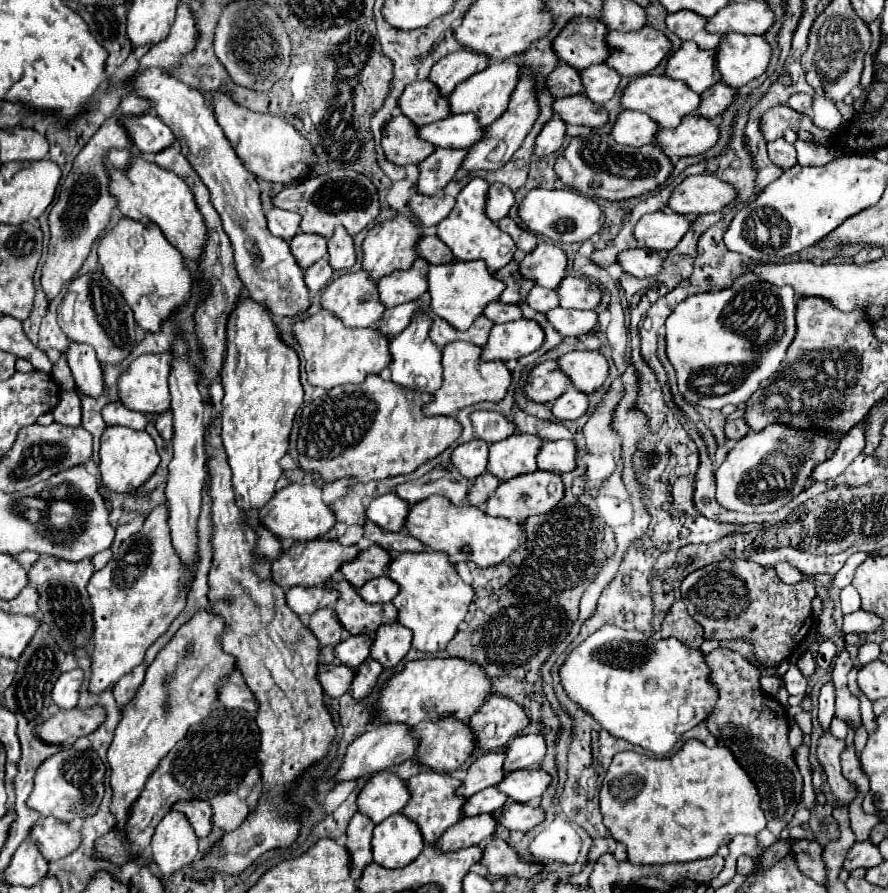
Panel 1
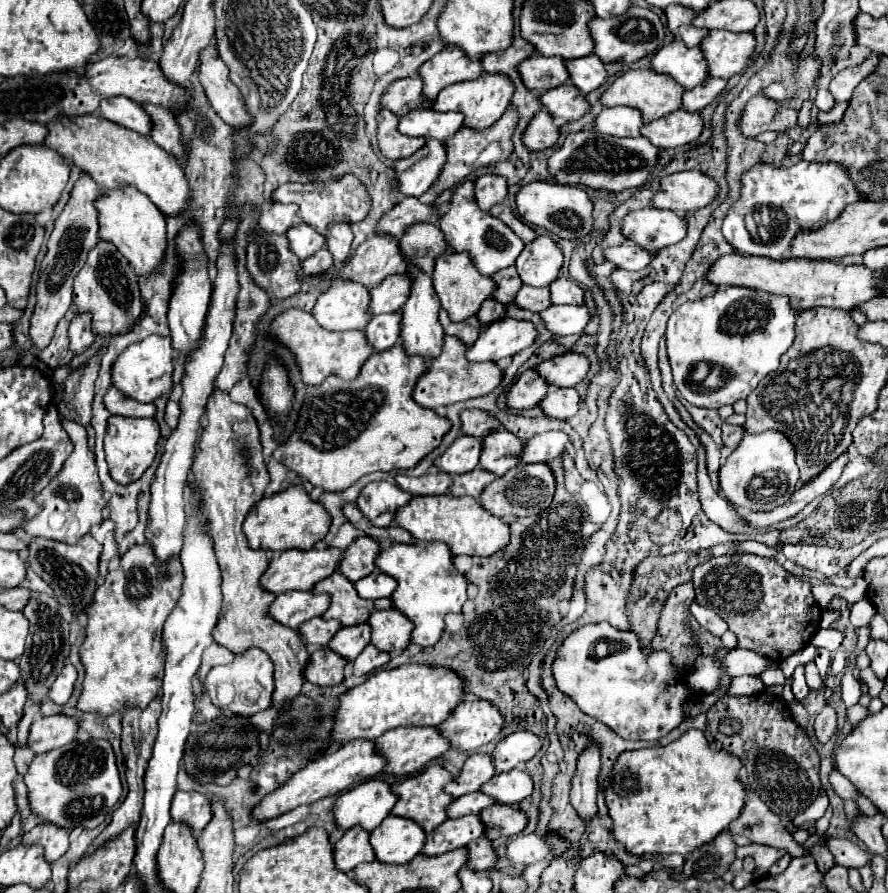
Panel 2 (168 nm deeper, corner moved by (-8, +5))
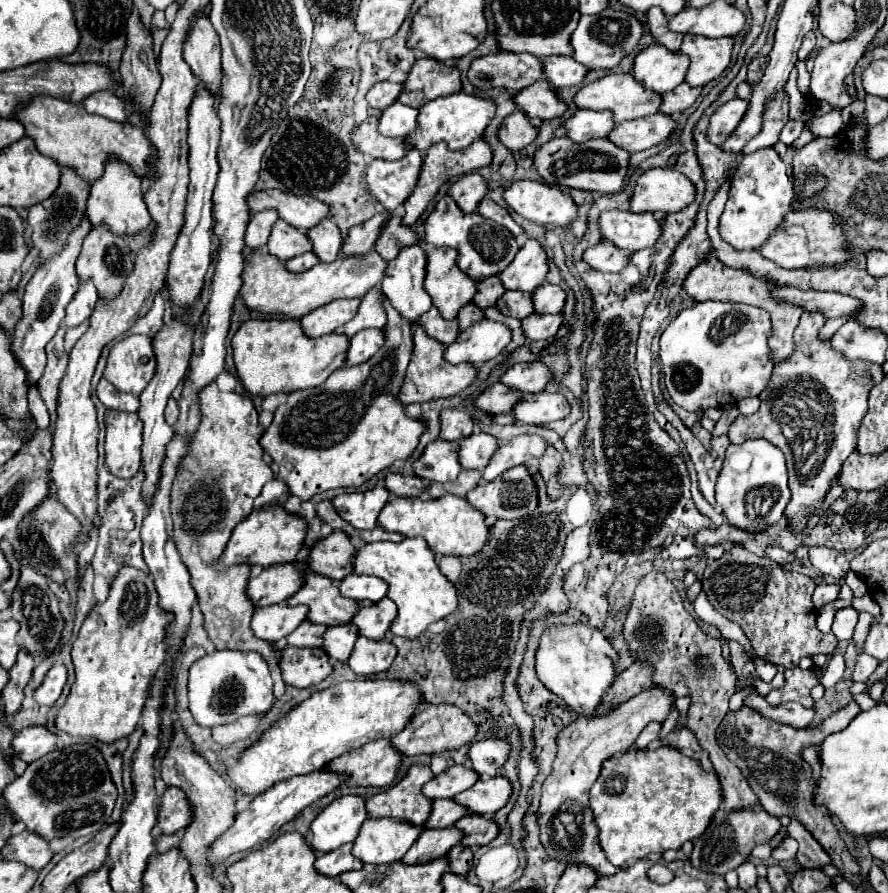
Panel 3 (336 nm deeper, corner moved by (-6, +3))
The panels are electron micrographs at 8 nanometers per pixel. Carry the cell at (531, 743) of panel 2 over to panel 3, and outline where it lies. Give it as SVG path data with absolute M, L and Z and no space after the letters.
M496 738L472 742L468 748L468 760L472 764L470 768L480 776L496 776L500 774L500 766L508 758L508 750L510 746L504 740Z

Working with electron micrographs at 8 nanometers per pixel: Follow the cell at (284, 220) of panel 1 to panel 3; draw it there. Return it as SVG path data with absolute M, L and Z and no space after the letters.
M264 210L264 212L252 214L248 228L246 228L246 236L244 236L246 248L250 248L250 250L264 248L264 242L268 242L268 234L276 220L278 220L278 214L274 210Z

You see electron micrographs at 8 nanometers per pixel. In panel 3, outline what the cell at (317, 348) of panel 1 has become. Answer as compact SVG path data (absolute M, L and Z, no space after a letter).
M246 320L232 338L236 374L254 396L270 396L320 386L334 370L346 362L348 338L342 334L324 334L308 338L298 320Z

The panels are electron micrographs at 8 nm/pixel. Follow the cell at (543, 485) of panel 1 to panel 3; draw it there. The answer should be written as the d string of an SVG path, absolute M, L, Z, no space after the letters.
M516 466L492 482L478 484L466 494L466 500L484 516L504 520L530 514L538 506L534 480L524 466Z

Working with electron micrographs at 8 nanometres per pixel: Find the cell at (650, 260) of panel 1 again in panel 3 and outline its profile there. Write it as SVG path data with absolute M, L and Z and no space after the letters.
M600 242L596 246L586 248L586 252L582 254L582 260L598 272L618 272L628 264L628 254L624 254L622 250L616 250L616 246L612 246L610 242Z

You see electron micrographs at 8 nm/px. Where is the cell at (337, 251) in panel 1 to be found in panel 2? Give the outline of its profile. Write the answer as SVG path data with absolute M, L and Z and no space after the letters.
M340 222L330 224L330 232L326 236L326 246L332 252L336 264L342 264L350 258L352 240L354 240L354 236L352 236L350 224L340 224Z

